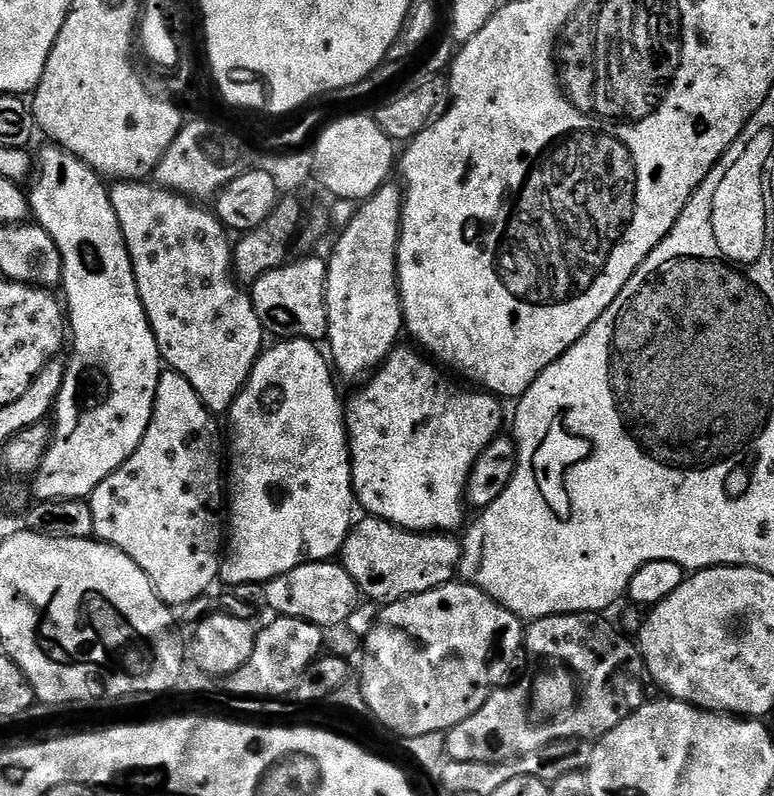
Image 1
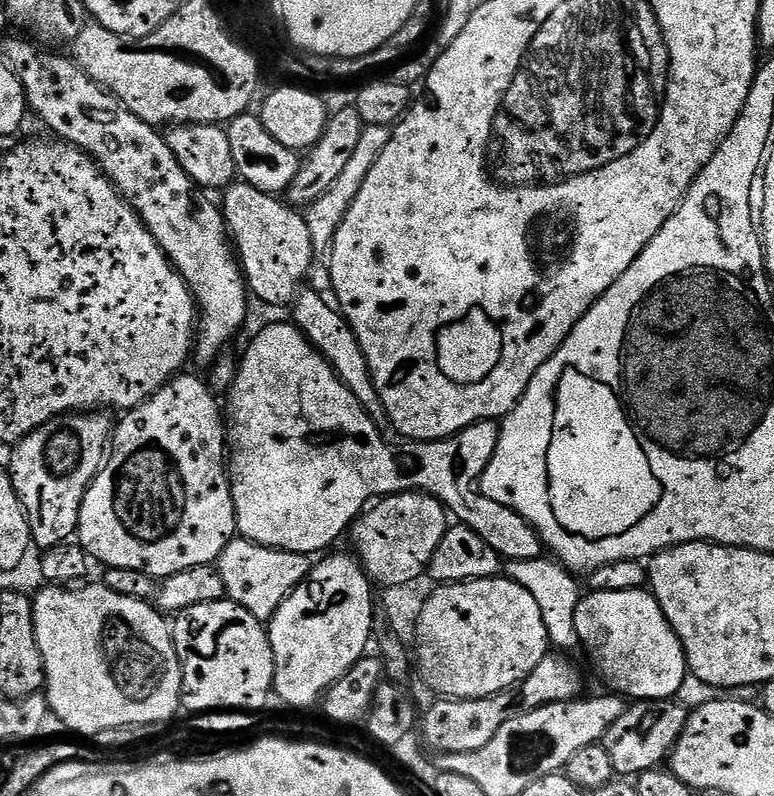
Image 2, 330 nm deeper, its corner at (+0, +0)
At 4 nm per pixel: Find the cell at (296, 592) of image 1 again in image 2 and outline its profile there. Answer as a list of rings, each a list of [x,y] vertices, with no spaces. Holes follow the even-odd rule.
[[[233,538],[218,561],[225,597],[265,622],[271,621],[278,606],[308,577],[312,566],[313,561],[303,552],[284,552],[281,548],[267,548],[243,538]]]

